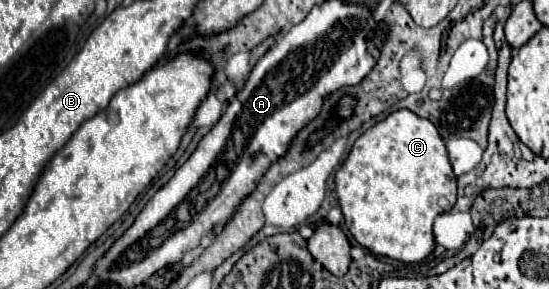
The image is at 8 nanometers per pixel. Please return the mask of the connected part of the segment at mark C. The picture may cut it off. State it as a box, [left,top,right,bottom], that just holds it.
[335,109,457,263]

